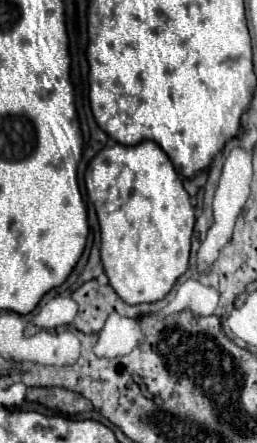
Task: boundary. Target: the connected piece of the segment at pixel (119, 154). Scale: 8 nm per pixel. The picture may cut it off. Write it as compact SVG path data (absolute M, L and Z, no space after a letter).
M146 140L138 146L106 146L90 162L85 173L88 198L96 209L101 232L101 262L114 292L126 304L144 304L162 300L174 286L174 282L188 270L192 230L195 225L195 209L190 196L182 186L170 158L164 150Z

